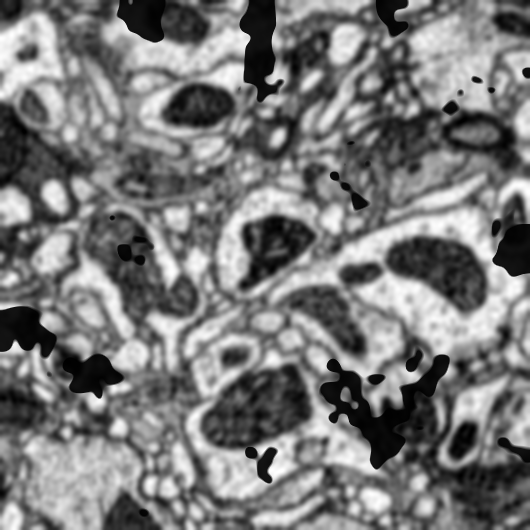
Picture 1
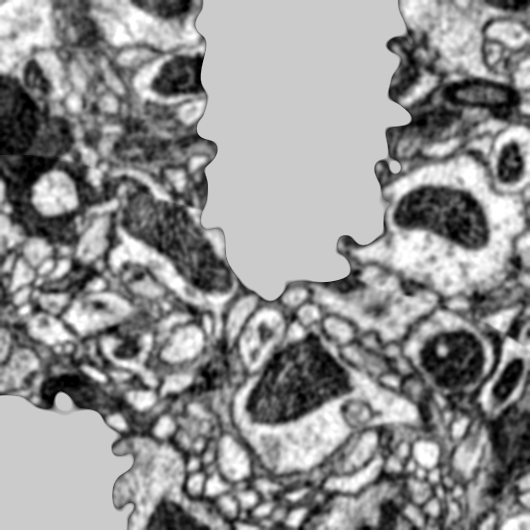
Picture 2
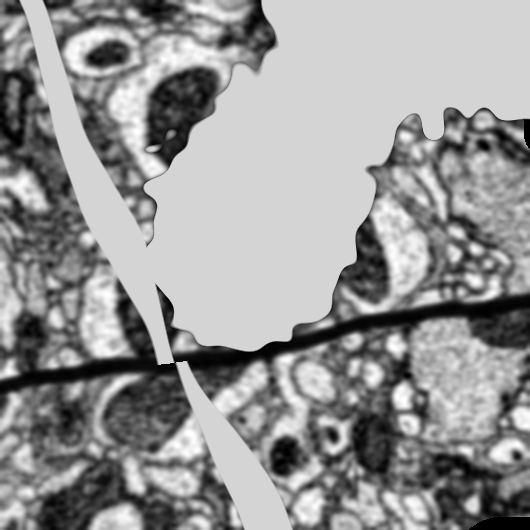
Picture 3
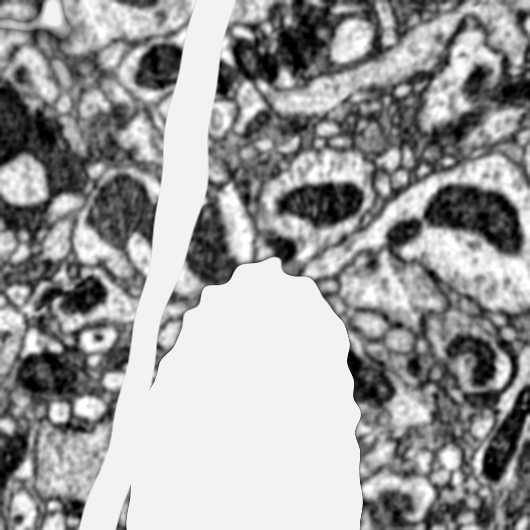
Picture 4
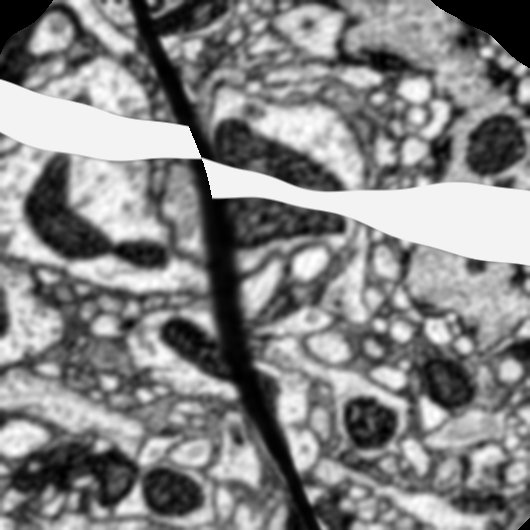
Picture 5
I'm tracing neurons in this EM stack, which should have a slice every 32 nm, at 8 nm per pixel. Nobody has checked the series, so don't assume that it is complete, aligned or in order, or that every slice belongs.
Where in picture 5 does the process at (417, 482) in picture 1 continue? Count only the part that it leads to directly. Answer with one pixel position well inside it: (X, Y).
(193, 49)

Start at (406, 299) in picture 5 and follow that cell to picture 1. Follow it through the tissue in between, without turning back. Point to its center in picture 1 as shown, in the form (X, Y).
(119, 429)

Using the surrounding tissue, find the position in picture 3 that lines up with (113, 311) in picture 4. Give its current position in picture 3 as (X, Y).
(304, 424)

